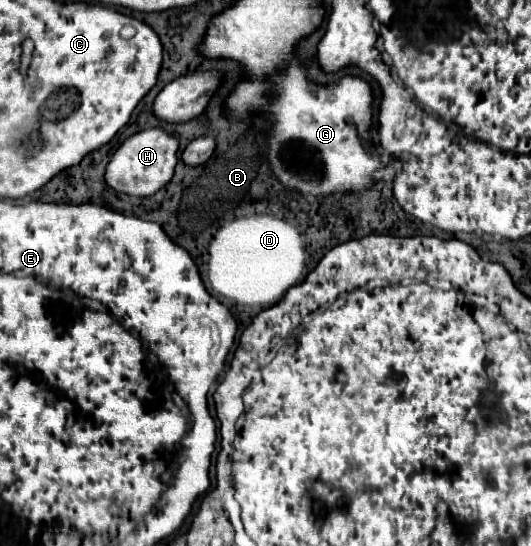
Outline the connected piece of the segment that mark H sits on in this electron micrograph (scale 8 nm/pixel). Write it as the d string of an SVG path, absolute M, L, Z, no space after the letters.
M150 128L142 130L134 136L130 136L112 156L104 180L108 186L112 186L116 192L128 194L128 196L152 196L158 192L162 186L166 186L174 174L176 166L176 152L178 152L178 138L160 130L160 128Z

